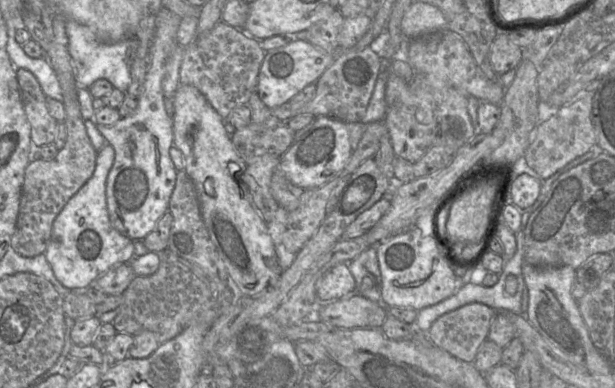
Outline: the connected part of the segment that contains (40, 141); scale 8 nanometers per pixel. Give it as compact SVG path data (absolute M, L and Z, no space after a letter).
M17 69L22 105L31 126L33 148L52 144L57 135L58 121L48 112L47 97L43 93L36 77L26 69Z

